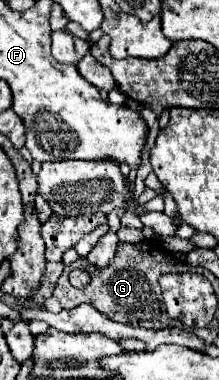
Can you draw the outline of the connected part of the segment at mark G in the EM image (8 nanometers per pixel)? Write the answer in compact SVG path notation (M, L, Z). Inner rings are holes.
M141 241L141 243L119 243L117 245L117 255L113 261L103 267L89 267L83 257L73 261L71 265L65 265L63 275L59 277L55 285L53 297L61 303L63 309L73 309L81 303L93 305L97 311L107 315L111 321L133 325L133 327L147 327L147 329L165 329L165 327L175 327L177 323L167 317L167 311L163 311L163 297L161 297L161 287L159 287L159 277L165 273L181 273L181 271L193 271L195 267L183 265L175 261L169 253L165 253L159 243L155 241ZM73 269L83 269L91 275L91 281L87 287L77 289L69 283L69 273Z

